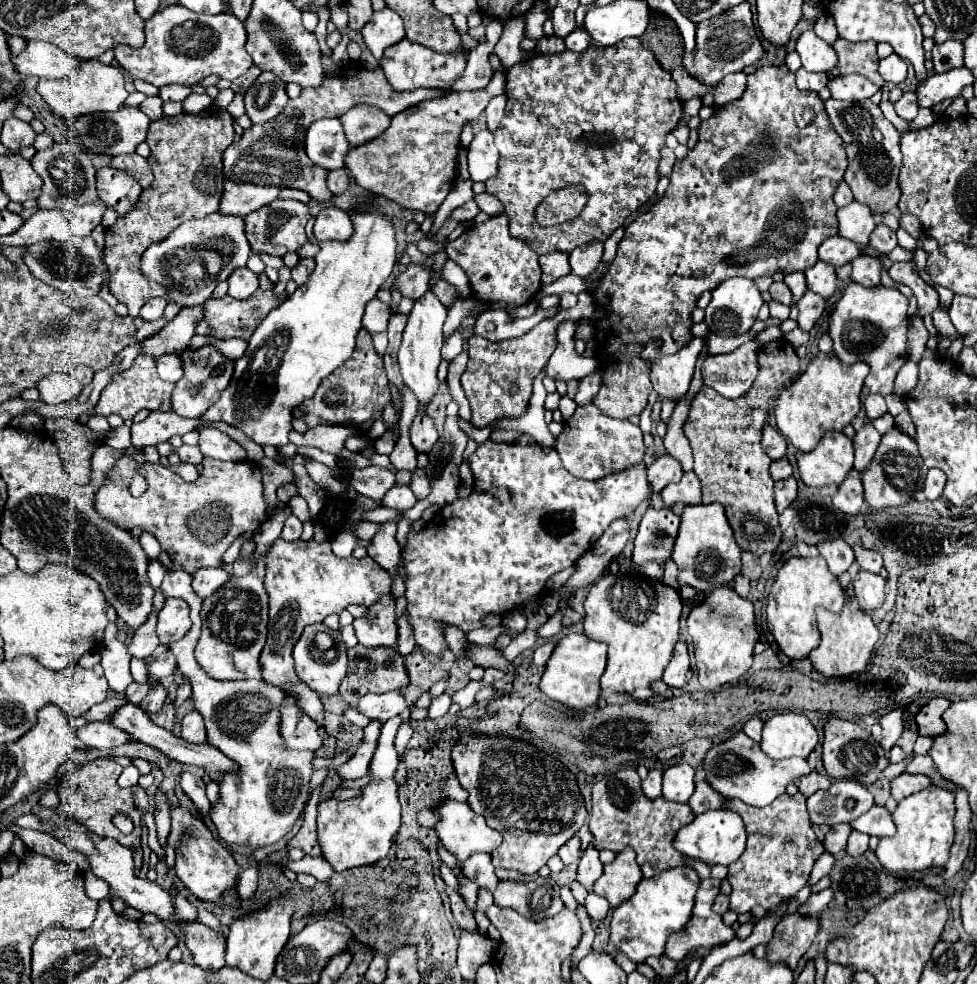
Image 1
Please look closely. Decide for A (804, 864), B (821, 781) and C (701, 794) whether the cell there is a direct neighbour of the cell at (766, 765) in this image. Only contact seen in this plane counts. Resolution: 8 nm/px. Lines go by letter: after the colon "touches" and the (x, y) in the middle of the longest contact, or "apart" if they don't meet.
A: touches (756, 806)
B: touches (803, 775)
C: touches (716, 791)

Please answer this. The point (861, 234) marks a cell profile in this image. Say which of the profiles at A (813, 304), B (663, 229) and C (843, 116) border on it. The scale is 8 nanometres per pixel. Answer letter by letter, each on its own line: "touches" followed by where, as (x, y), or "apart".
A: apart
B: touches (837, 220)
C: touches (864, 204)

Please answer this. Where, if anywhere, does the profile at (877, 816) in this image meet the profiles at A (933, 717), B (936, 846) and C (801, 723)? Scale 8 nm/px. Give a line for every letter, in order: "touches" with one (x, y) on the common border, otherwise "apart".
A: apart
B: touches (895, 827)
C: apart

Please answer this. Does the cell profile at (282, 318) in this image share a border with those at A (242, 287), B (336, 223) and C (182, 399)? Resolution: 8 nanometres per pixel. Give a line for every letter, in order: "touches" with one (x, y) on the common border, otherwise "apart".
A: apart
B: touches (350, 234)
C: touches (221, 391)

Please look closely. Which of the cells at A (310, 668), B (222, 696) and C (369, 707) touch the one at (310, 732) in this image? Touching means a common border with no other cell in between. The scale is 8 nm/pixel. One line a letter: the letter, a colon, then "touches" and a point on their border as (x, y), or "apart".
A: apart
B: touches (281, 735)
C: apart

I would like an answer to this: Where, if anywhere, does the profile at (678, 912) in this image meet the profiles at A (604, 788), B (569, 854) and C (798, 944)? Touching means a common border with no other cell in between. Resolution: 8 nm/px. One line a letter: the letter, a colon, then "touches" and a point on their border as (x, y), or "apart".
A: touches (664, 870)
B: apart
C: apart

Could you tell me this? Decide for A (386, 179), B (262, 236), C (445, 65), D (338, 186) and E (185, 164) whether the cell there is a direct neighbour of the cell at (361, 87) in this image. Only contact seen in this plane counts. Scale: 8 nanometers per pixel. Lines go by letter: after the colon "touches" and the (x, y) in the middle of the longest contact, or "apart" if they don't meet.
A: touches (417, 104)
B: touches (261, 207)
C: touches (405, 90)
D: touches (327, 184)
E: touches (223, 177)

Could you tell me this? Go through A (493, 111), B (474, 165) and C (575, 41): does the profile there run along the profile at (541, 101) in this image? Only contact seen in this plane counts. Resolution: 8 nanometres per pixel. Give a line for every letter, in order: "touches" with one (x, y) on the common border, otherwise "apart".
A: touches (503, 113)
B: touches (498, 158)
C: touches (578, 51)

